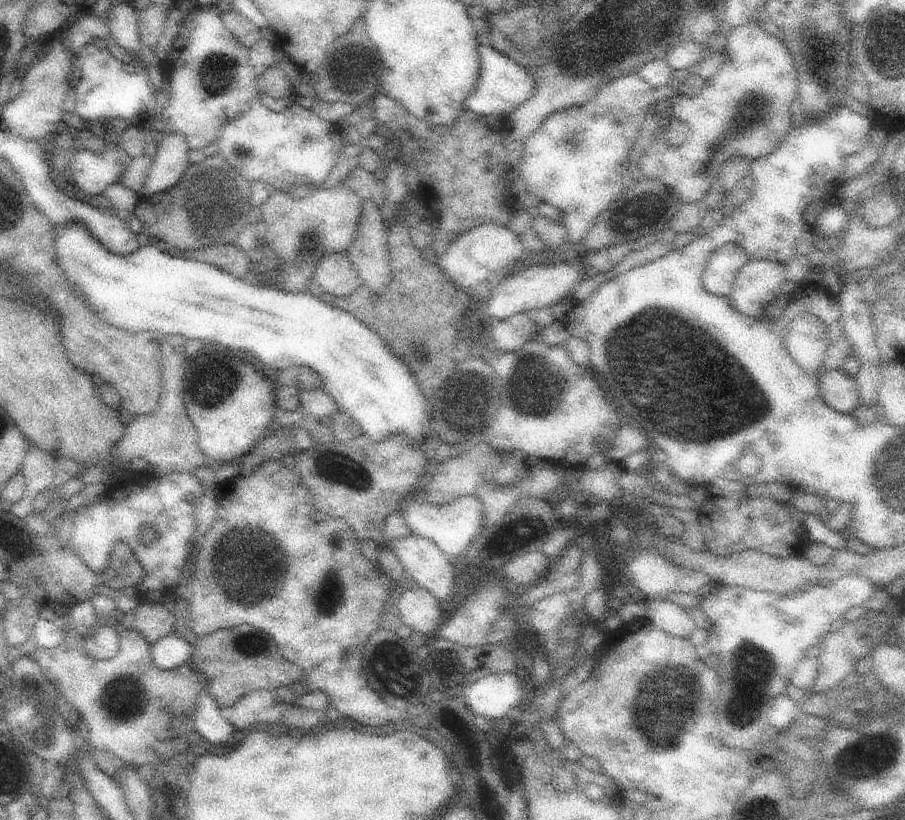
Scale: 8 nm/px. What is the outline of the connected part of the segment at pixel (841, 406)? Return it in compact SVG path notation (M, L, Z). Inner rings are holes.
M825 370L819 376L819 396L839 414L853 414L861 406L857 378L851 378L843 370Z

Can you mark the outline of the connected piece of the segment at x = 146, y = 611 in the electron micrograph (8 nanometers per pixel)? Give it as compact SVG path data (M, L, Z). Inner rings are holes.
M141 602L135 610L135 630L143 636L143 640L153 646L159 638L173 634L173 616L171 612L161 604Z

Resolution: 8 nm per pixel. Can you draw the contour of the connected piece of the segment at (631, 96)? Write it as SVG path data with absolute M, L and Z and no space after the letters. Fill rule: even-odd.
M637 74L619 76L607 82L595 98L583 106L567 106L565 110L549 114L525 140L517 164L519 178L537 202L547 202L563 212L569 242L581 242L595 224L595 218L607 210L635 178L629 152L639 136L651 100L653 88L645 80Z

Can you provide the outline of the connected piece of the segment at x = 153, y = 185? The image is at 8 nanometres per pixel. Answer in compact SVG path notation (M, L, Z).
M175 130L165 132L161 142L157 144L157 152L155 152L149 176L145 180L145 186L137 196L147 198L147 196L161 194L165 190L171 190L181 180L183 172L191 166L189 152L191 150L179 132Z

